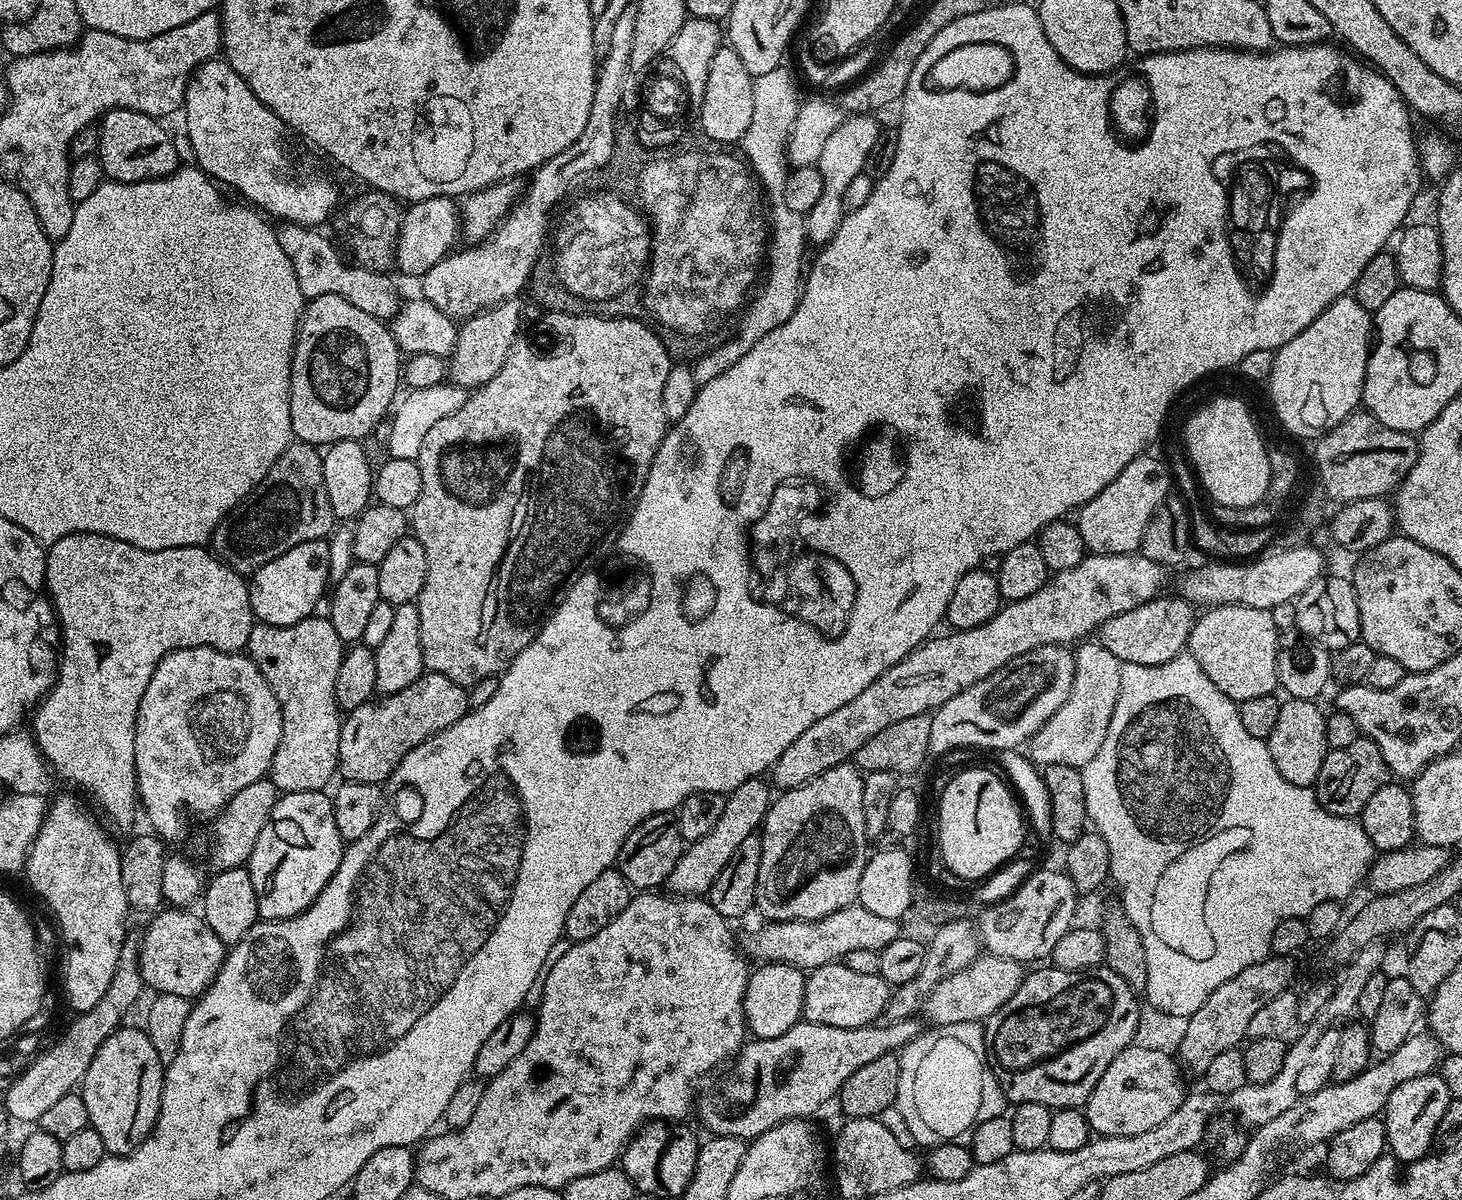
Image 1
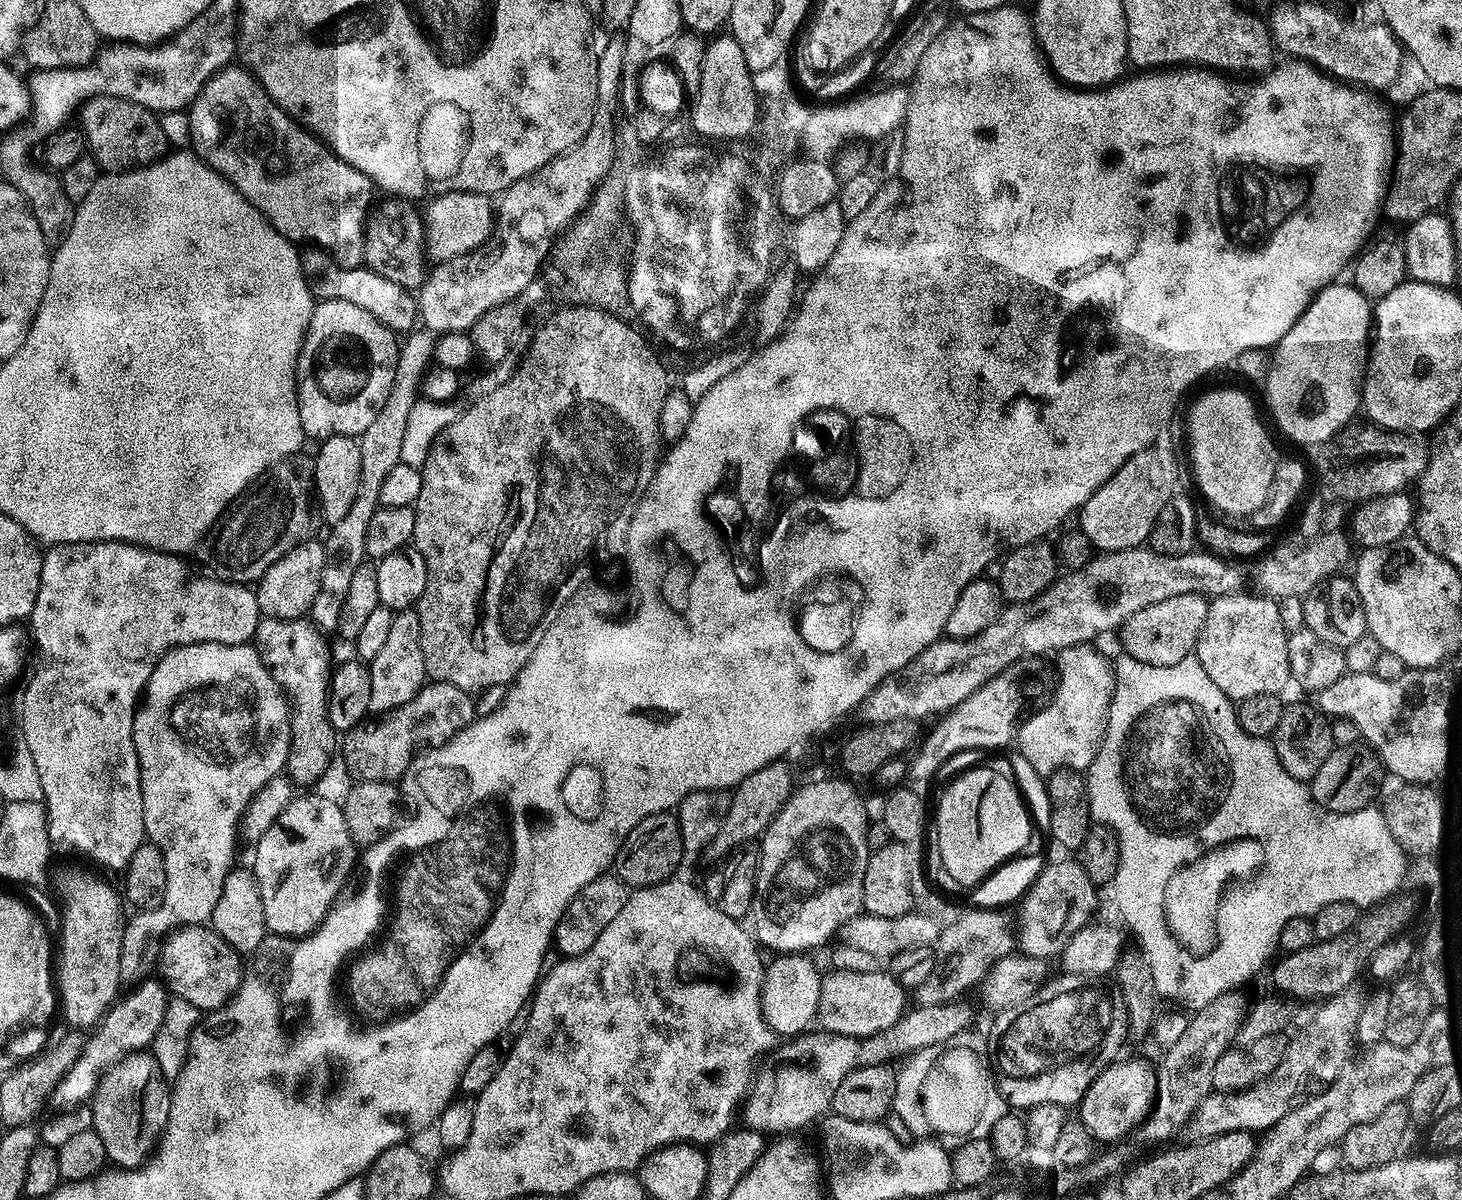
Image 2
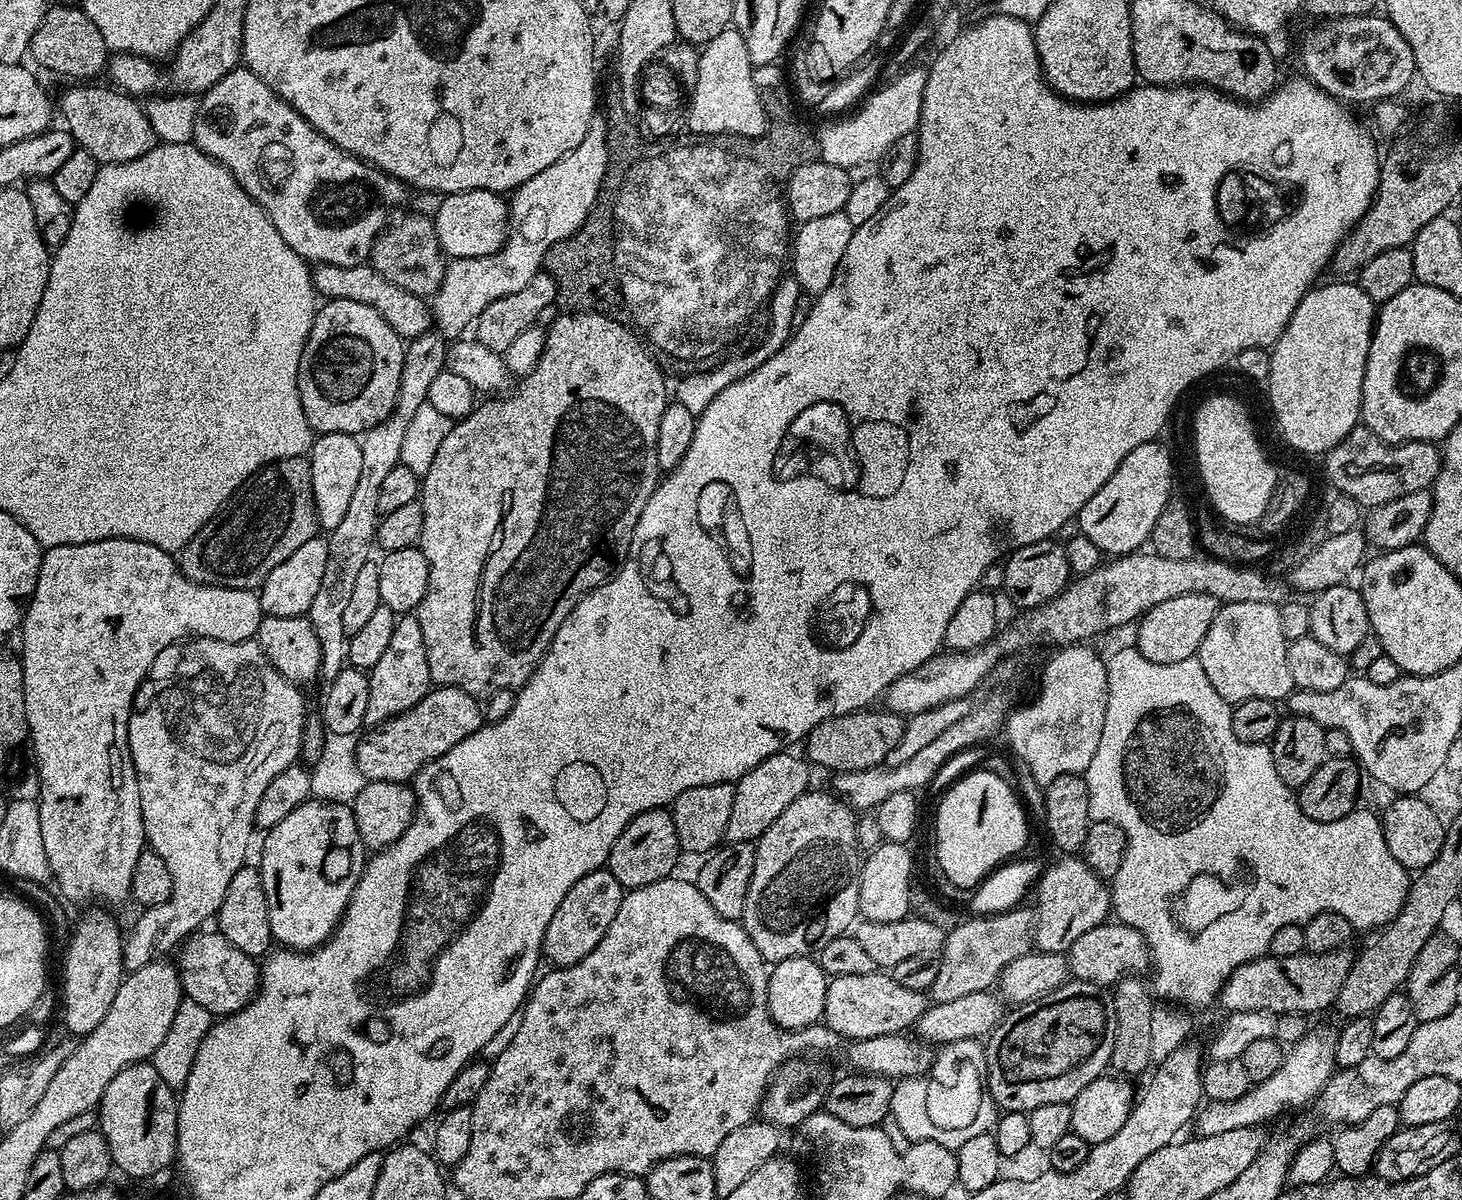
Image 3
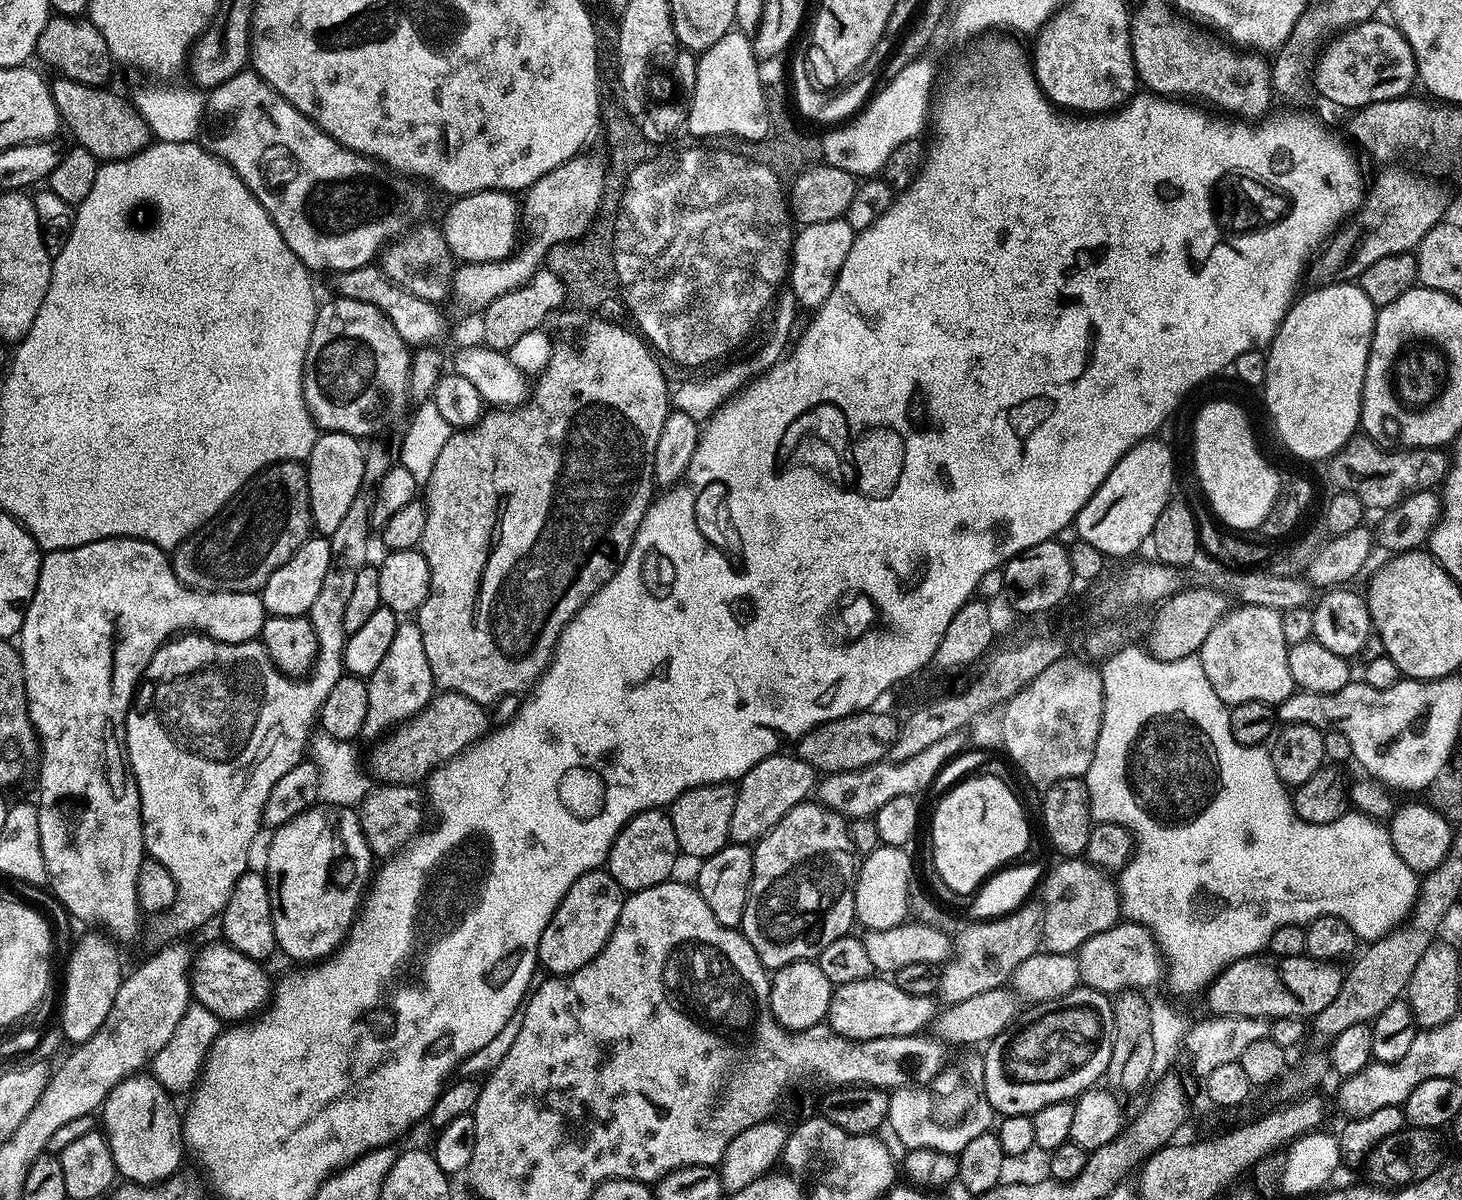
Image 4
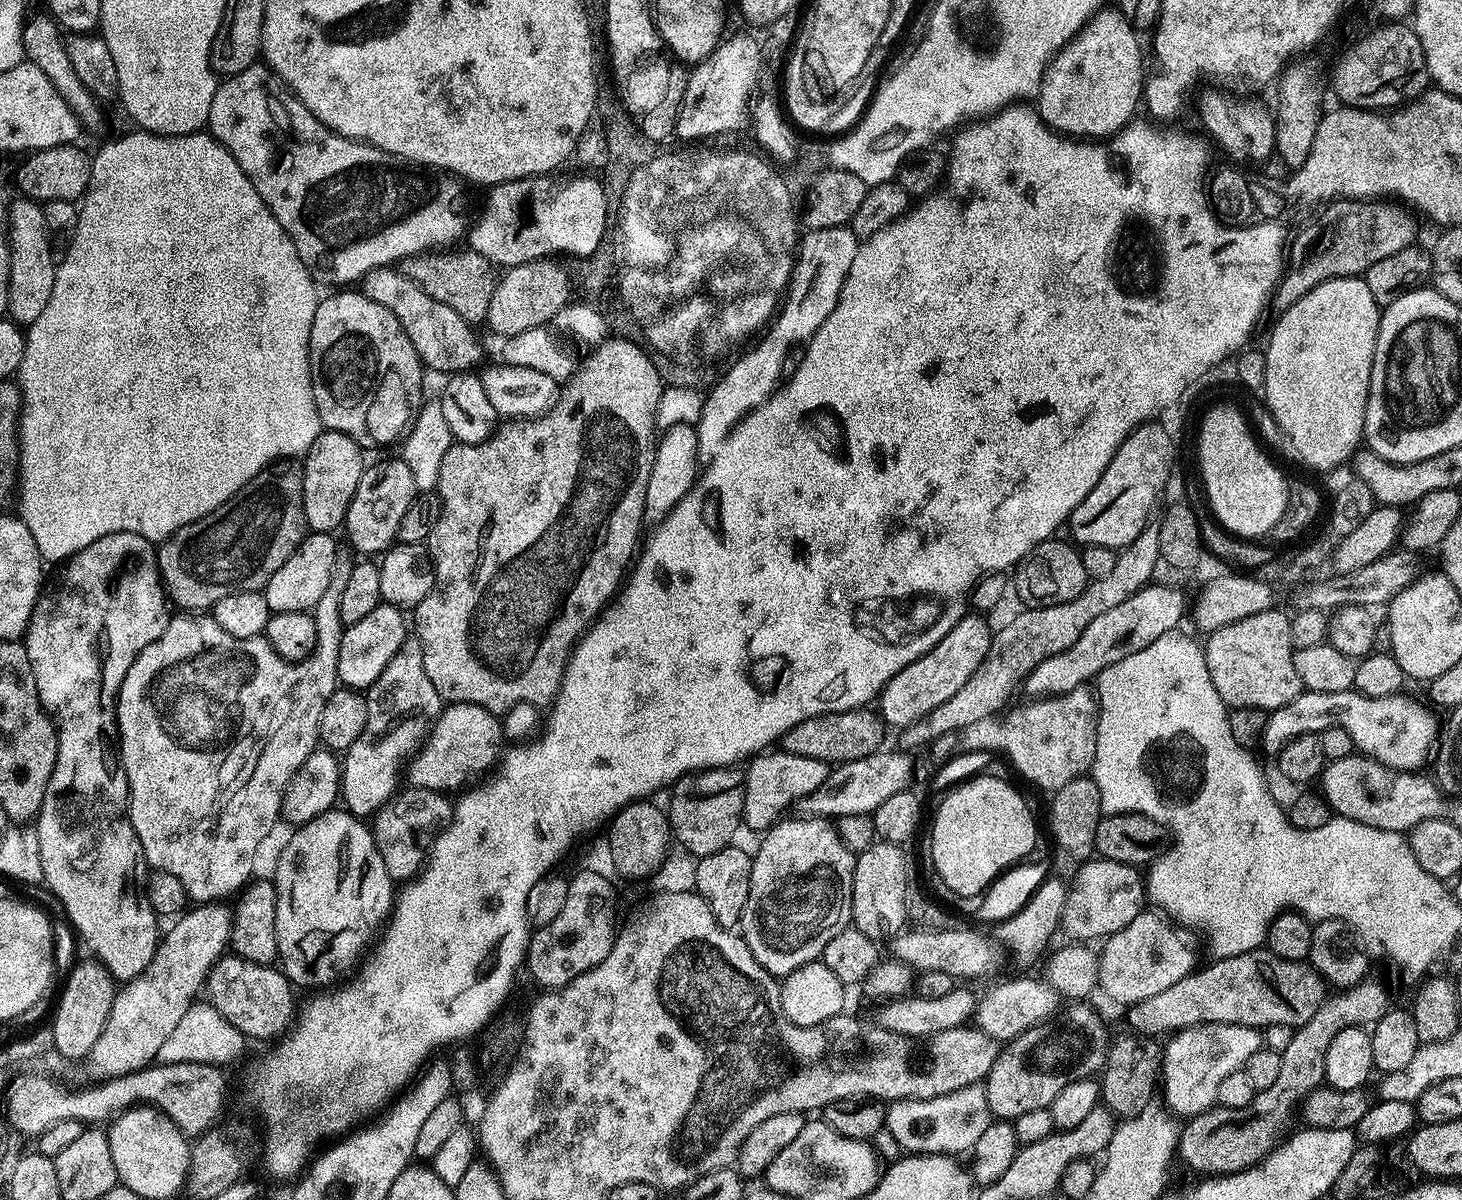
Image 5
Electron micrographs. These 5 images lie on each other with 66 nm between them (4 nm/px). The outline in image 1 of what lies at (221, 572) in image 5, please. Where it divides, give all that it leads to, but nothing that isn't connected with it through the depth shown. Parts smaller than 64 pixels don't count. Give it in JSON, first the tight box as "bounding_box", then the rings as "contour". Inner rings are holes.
{"bounding_box":[211,442,334,574],"contour":[[[299,442],[289,444],[239,511],[229,512],[212,532],[211,551],[234,571],[251,574],[302,542],[325,539],[333,531],[334,517],[330,498],[326,498],[323,465],[319,447]]]}

